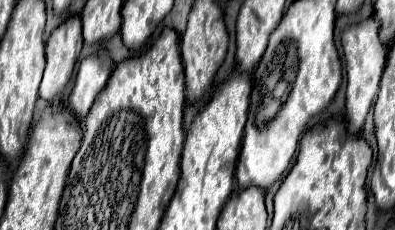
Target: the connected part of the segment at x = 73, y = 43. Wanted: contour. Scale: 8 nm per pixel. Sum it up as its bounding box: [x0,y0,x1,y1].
[39,17,83,101]

